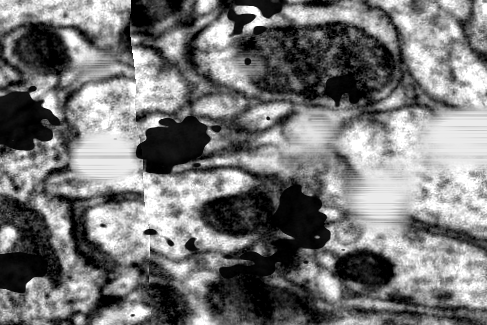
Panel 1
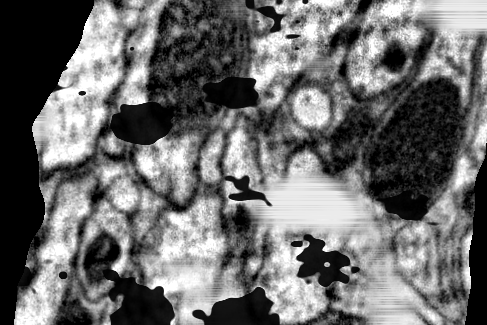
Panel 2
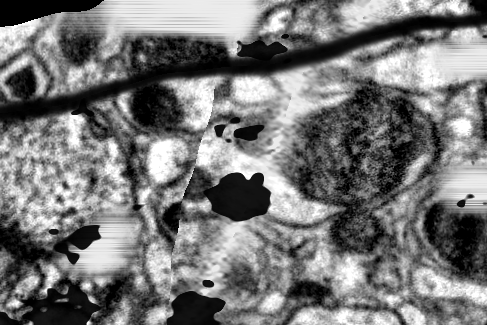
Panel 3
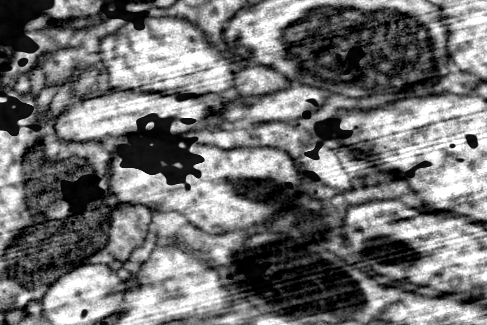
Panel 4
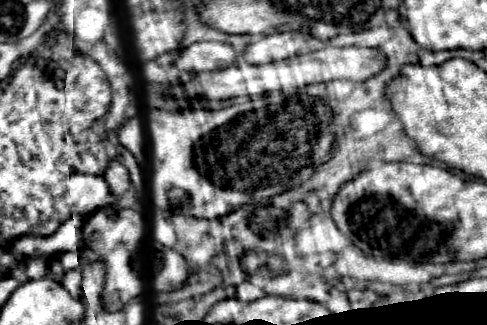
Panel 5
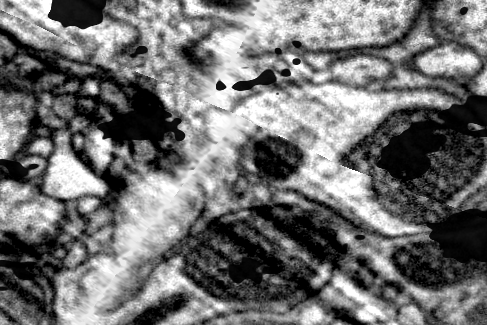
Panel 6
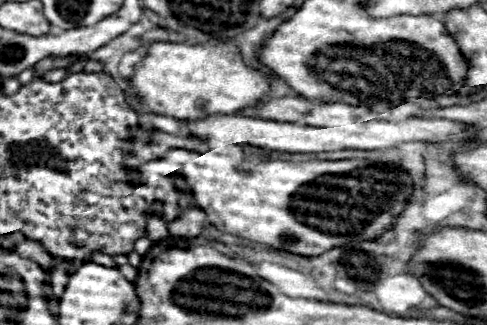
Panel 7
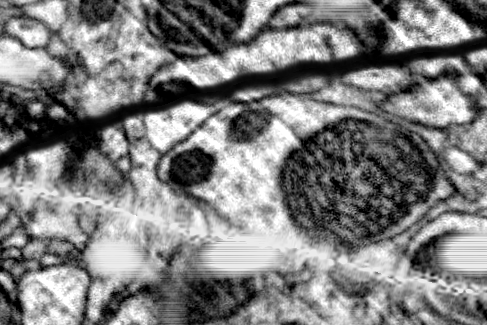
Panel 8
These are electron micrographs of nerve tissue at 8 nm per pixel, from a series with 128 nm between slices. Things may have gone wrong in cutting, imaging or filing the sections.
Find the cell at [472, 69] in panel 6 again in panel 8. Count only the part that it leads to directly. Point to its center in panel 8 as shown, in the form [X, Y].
[387, 78]

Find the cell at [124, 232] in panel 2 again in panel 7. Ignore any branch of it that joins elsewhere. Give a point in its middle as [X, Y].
[76, 0]

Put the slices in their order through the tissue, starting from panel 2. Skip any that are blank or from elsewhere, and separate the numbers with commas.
2, 4, 1, 7, 5, 3, 8, 6

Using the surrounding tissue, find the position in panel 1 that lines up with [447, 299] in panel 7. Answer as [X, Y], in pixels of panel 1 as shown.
[385, 293]

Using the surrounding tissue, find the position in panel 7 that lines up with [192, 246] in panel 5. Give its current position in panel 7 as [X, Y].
[296, 287]

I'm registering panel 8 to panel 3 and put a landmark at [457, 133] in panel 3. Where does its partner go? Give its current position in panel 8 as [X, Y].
[436, 172]

